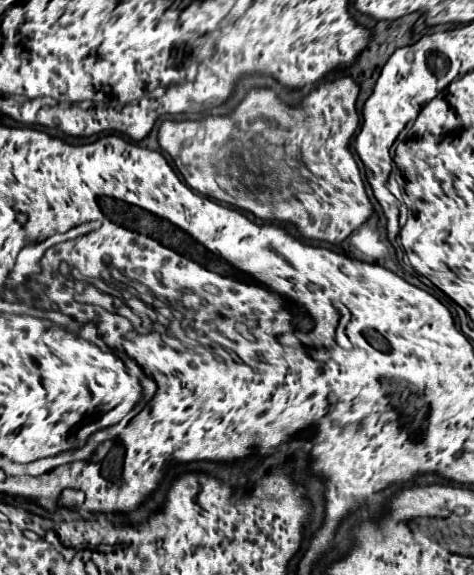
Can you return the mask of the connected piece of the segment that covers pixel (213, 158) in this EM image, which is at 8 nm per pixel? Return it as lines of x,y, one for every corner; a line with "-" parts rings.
349,75
317,83
295,107
283,103
273,89
257,87
247,91
227,115
203,117
197,119
197,125
195,121
163,121
157,129
157,141
171,155
177,171
193,191
237,205
265,221
291,223
307,239
341,245
373,215
359,167
349,151
349,141
357,129
357,95
359,85

